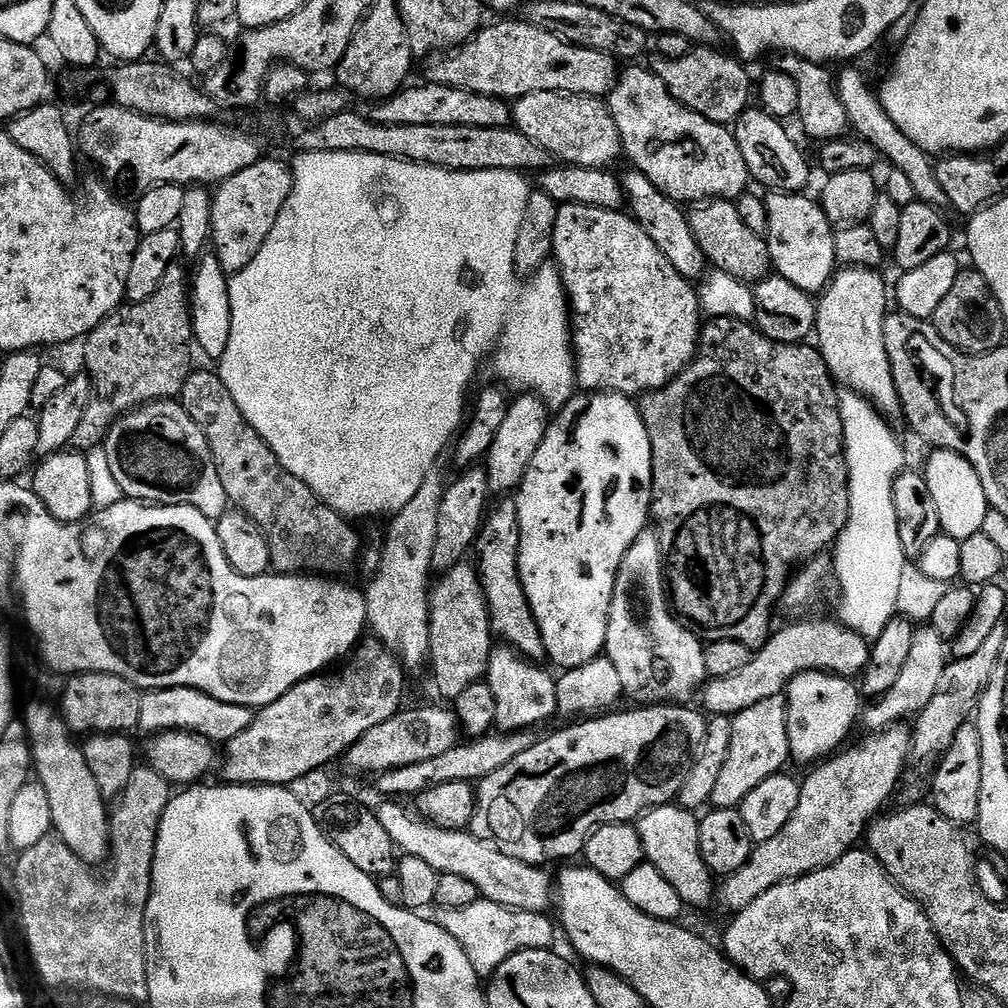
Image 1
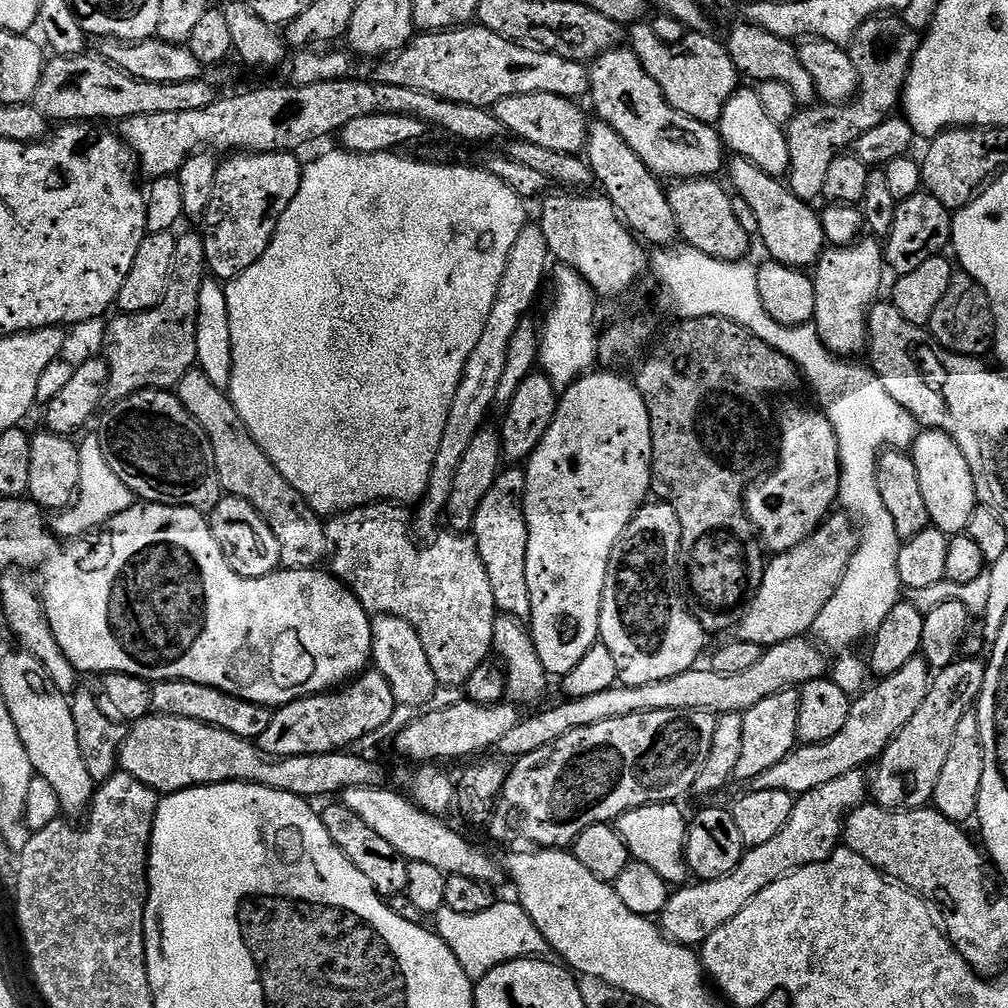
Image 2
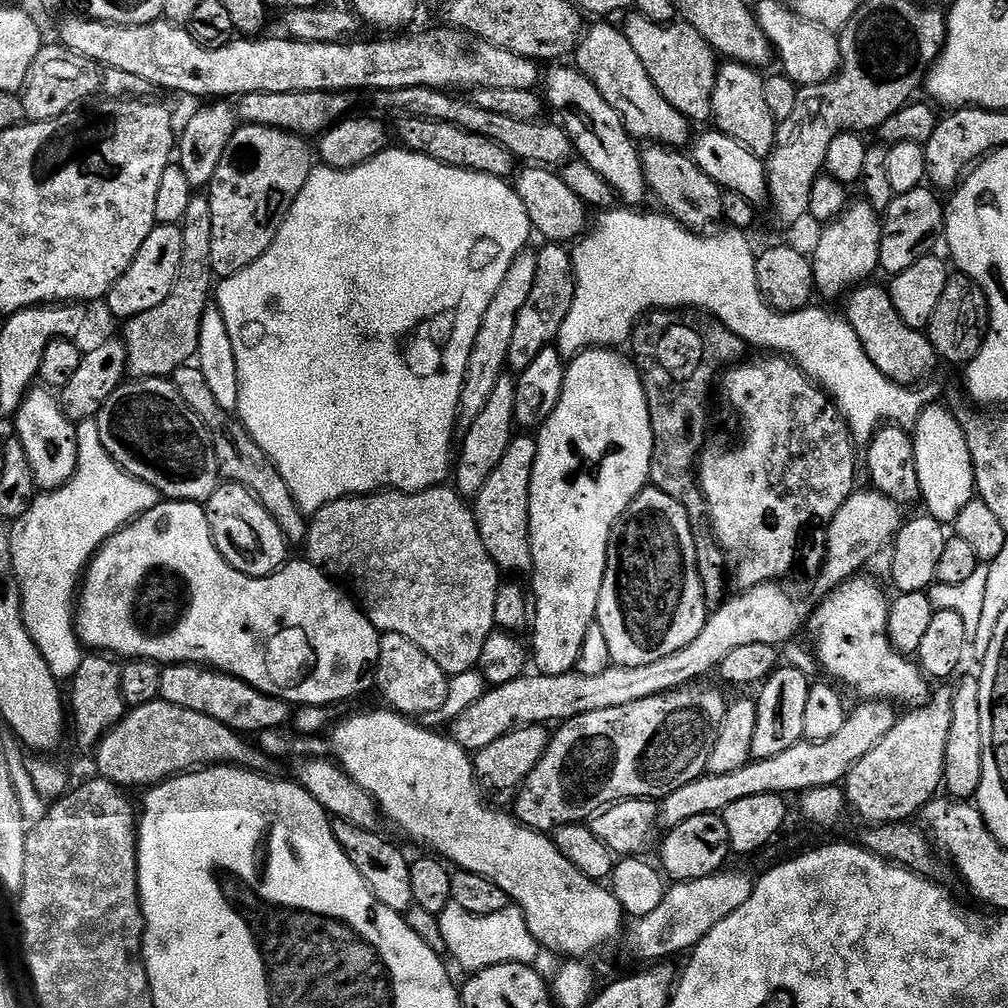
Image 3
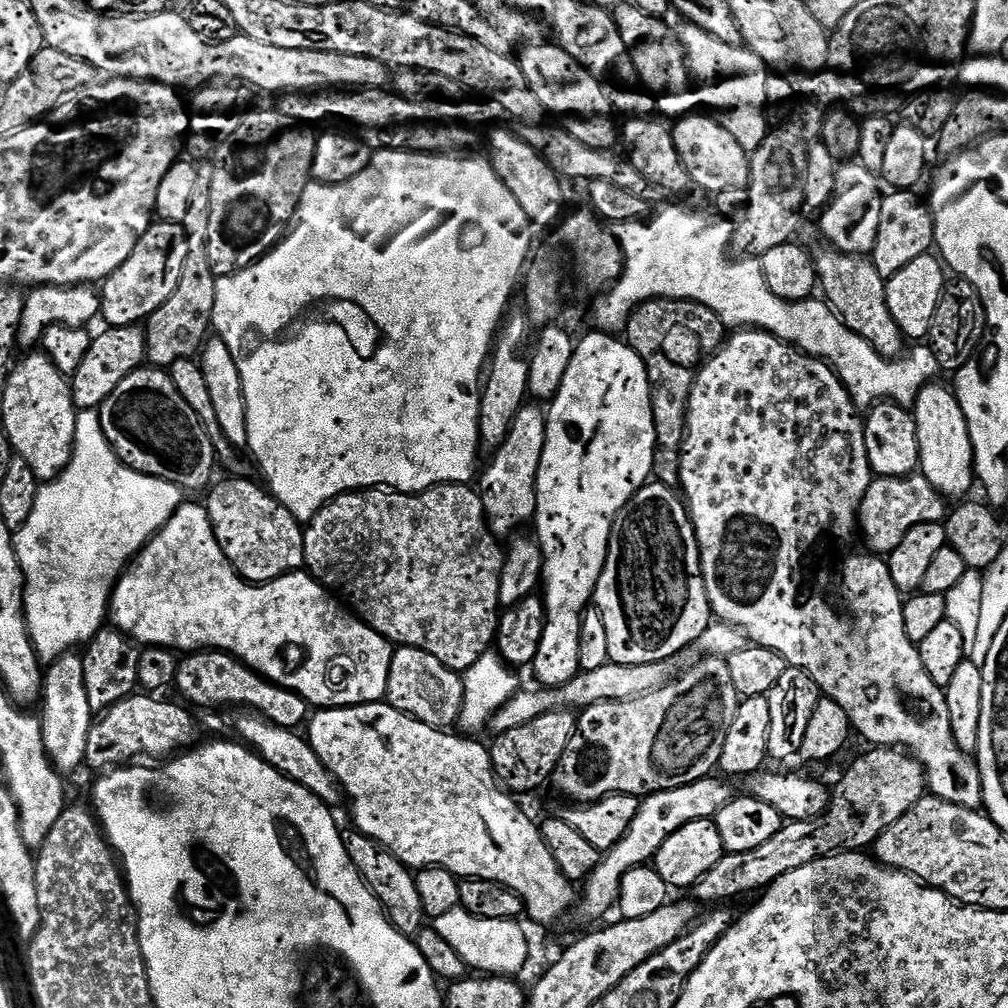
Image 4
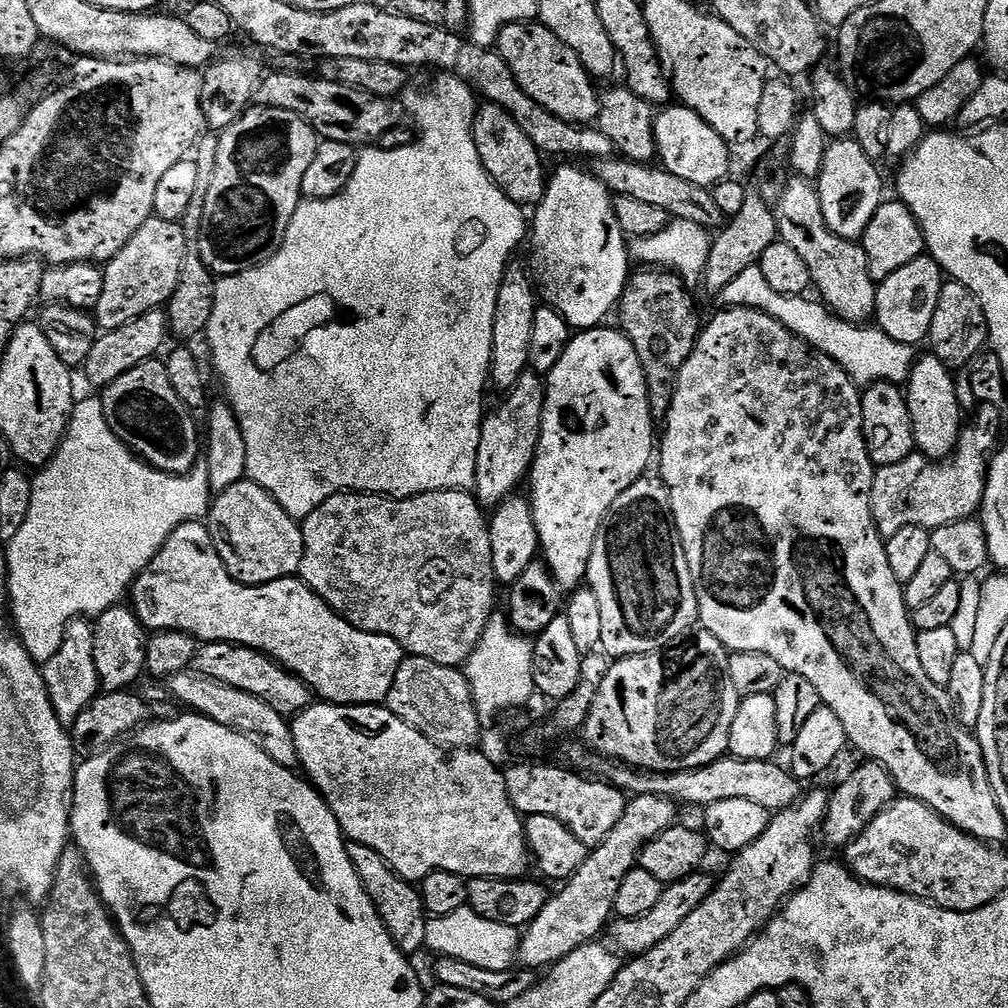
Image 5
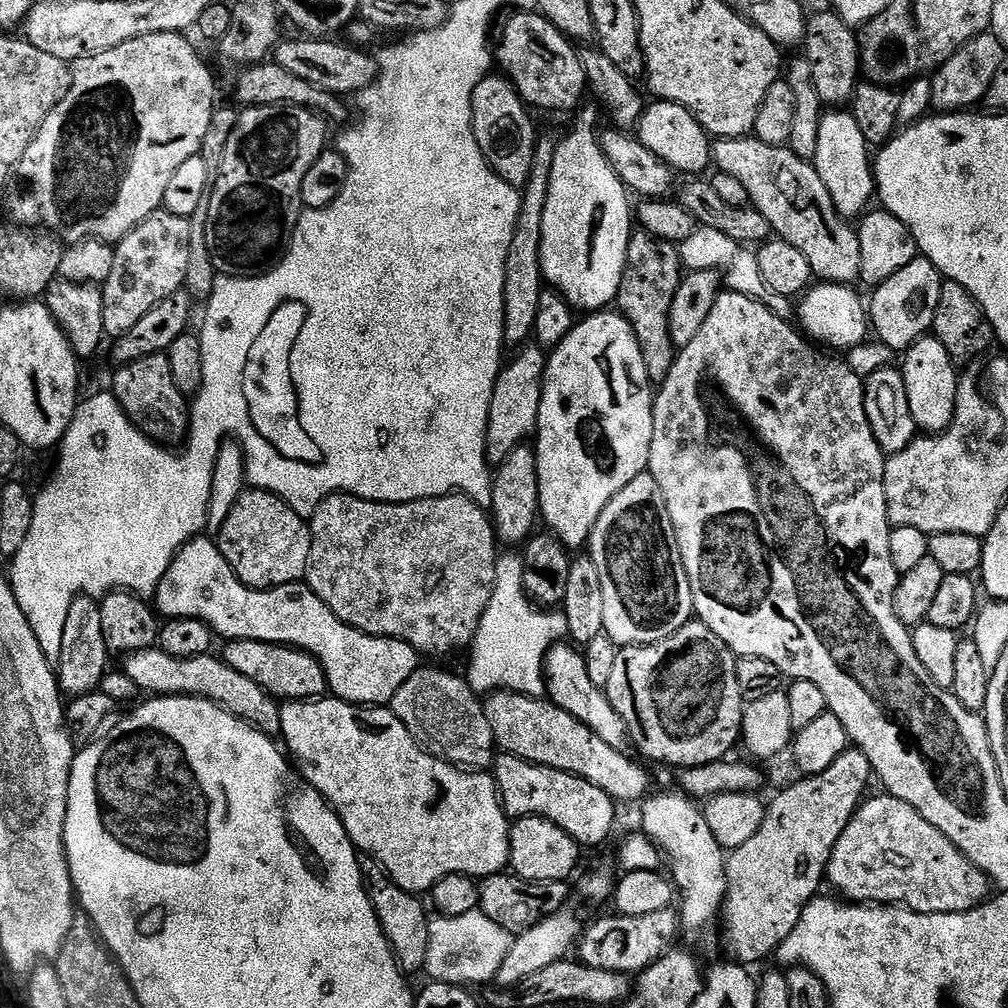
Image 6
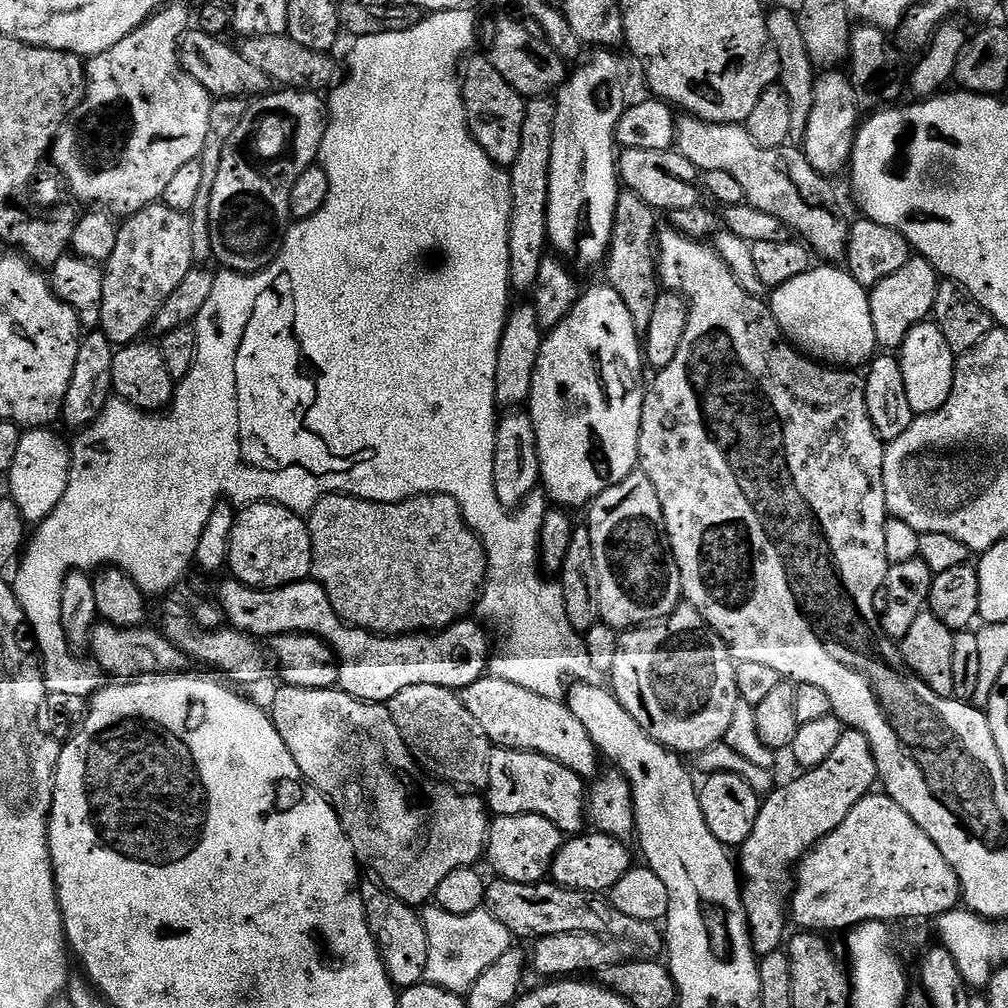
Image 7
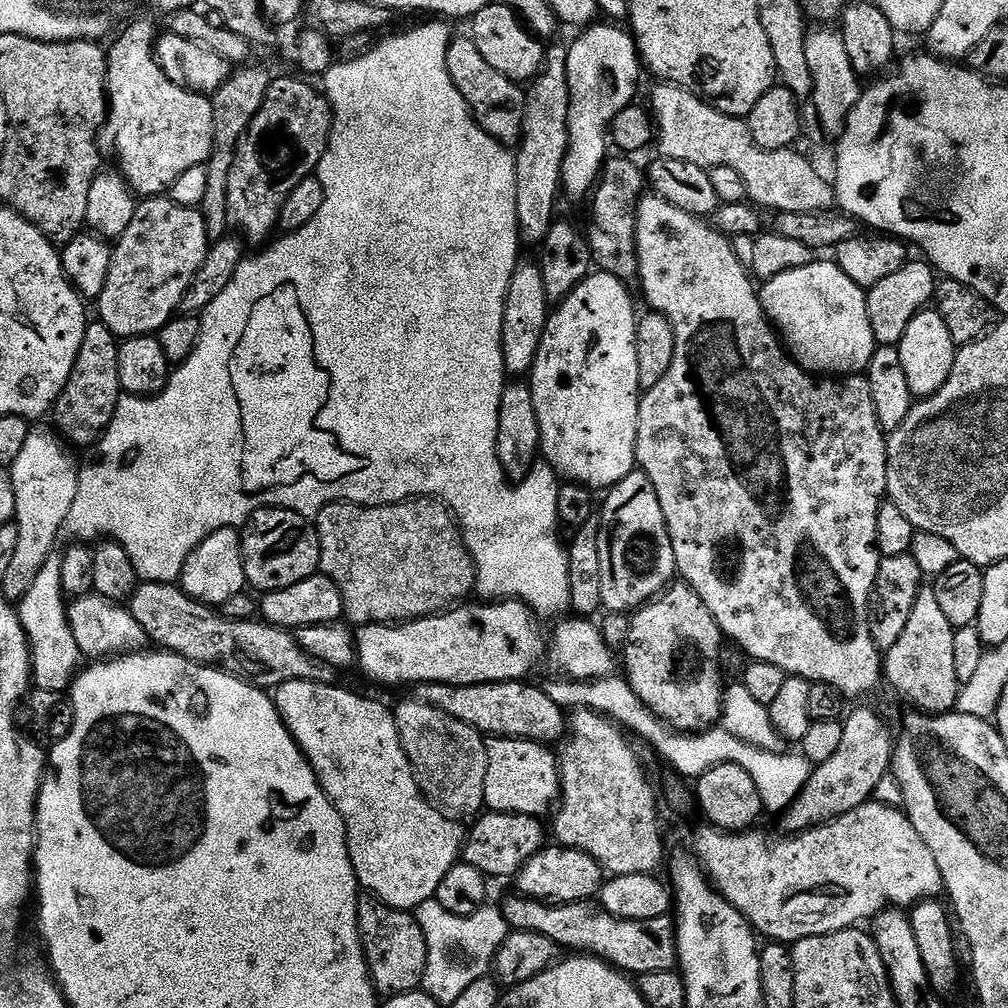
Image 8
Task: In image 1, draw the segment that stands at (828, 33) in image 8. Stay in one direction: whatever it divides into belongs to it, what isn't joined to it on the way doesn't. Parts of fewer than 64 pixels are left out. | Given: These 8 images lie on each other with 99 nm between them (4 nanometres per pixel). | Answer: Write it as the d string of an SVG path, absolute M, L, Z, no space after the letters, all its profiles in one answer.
M841 267L819 297L814 340L837 385L865 396L881 416L896 422L901 419L902 409L884 337L884 317L890 311L890 288L884 285L880 274L871 268Z

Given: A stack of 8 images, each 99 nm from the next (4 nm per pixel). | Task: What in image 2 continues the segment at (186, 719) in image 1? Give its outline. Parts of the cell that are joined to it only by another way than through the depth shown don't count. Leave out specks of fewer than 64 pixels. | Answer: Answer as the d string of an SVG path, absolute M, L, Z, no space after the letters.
M162 680L152 684L152 707L161 716L194 718L198 722L213 724L230 730L247 740L259 741L270 726L273 709L263 704L246 702L237 696L227 696L222 690L189 680Z

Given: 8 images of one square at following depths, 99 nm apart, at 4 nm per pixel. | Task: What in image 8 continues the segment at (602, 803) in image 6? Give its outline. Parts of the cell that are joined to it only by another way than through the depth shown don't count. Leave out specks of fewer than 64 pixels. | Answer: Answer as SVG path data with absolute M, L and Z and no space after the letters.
M507 736L489 739L484 795L487 811L537 818L543 817L543 812L551 813L562 796L558 756L552 751L551 747L533 740L509 740Z

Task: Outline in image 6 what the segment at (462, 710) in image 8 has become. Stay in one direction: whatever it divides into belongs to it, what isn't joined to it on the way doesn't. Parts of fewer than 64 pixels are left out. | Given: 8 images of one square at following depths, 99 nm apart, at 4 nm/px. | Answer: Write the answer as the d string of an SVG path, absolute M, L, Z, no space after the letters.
M501 690L491 693L483 701L483 705L486 722L490 722L492 737L496 739L496 748L501 753L517 756L528 761L529 764L541 764L547 768L562 770L566 774L574 774L578 778L586 778L590 786L598 786L598 790L606 790L606 794L610 794L610 798L621 805L632 804L635 800L643 801L649 795L650 782L643 763L640 765L631 760L627 751L619 752L614 750L614 746L606 746L606 742L602 742L602 738L598 738L598 734L594 734L590 726L578 722L574 714L566 714L566 710L562 710L551 700L538 696L523 696L521 692Z

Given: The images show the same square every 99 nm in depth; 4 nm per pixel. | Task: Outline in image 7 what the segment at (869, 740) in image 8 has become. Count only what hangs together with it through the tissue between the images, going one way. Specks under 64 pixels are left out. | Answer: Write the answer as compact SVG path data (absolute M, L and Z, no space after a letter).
M845 730L842 734L842 739L838 742L838 747L834 750L834 754L830 754L830 758L826 758L826 762L822 762L822 766L818 766L817 768L810 768L799 773L801 776L797 778L797 780L792 780L789 784L784 784L781 786L773 787L772 791L768 793L767 796L763 797L762 803L760 805L760 813L758 814L758 822L754 822L754 830L750 834L750 838L746 838L746 842L740 845L738 849L738 855L740 855L740 860L738 856L738 872L741 877L746 881L742 888L742 895L744 897L744 907L748 910L748 929L752 931L752 946L756 950L757 957L768 956L772 952L779 952L781 951L782 945L785 943L786 935L784 936L784 931L787 930L788 924L790 928L790 901L792 898L792 894L794 891L794 869L799 865L800 861L804 859L805 856L808 855L809 852L815 848L818 841L822 839L824 836L829 836L831 832L834 830L838 830L838 826L842 826L842 822L846 822L846 814L850 814L850 810L854 810L854 806L858 806L858 802L862 802L862 798L866 798L878 784L878 773L876 771L876 759L874 758L874 754L872 753L872 747L870 746L870 742L866 742L866 734L862 734L861 732L853 732L851 730Z

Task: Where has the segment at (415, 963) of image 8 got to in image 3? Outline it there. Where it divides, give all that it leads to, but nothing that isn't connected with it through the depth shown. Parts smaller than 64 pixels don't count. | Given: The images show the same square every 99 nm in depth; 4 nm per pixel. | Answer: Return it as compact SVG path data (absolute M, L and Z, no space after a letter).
M333 819L332 833L334 838L338 838L338 846L342 846L346 858L354 862L354 870L362 874L366 886L370 886L374 898L378 898L382 906L401 914L413 907L414 889L410 886L412 866L409 857L404 857L404 852L398 845L391 844L384 836L379 836L379 831L354 826L345 820Z

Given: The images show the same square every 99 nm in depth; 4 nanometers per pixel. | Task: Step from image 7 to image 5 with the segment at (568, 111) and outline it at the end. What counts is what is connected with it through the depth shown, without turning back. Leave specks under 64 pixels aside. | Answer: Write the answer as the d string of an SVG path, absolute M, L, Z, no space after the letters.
M568 162L565 168L549 175L546 180L544 197L535 205L536 217L530 220L530 244L536 247L536 272L542 296L547 307L555 308L566 318L569 328L587 330L598 328L605 323L608 315L617 311L624 287L628 285L630 267L630 244L620 225L614 197L608 187L591 171L583 172Z

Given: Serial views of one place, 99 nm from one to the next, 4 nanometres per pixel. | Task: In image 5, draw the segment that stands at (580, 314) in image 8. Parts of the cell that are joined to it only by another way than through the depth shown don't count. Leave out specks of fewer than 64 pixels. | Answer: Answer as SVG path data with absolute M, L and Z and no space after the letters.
M601 326L577 331L573 335L572 341L566 346L562 358L558 358L558 366L554 366L554 370L547 373L542 430L540 431L538 450L536 451L536 457L532 463L532 471L530 473L530 485L532 484L533 490L536 491L534 494L531 493L530 499L532 501L534 522L538 526L542 559L548 565L548 568L551 569L558 583L560 583L560 587L565 590L575 590L585 583L588 567L590 566L590 554L594 550L596 535L599 534L600 527L604 524L609 511L614 506L614 502L635 480L640 479L641 476L649 471L648 463L651 460L653 463L654 460L654 436L652 440L654 417L652 407L648 401L648 383L644 377L644 367L638 358L636 347L624 335L623 331L617 330L615 327L613 327L614 329L608 327Z

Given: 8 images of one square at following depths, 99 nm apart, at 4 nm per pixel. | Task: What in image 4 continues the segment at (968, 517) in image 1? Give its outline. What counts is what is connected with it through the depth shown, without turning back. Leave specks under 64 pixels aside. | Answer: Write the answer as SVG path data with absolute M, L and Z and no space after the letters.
M926 386L923 390L918 394L918 398L916 399L914 405L914 419L916 421L916 434L918 436L918 450L920 451L920 466L919 471L922 475L929 481L933 488L938 491L941 497L949 498L948 496L960 496L956 498L964 498L969 495L968 491L971 490L972 484L974 488L974 465L972 462L972 443L970 442L968 427L966 426L964 415L962 414L961 407L958 406L958 402L956 401L955 391L949 390L948 392L944 388L932 388L936 386Z

